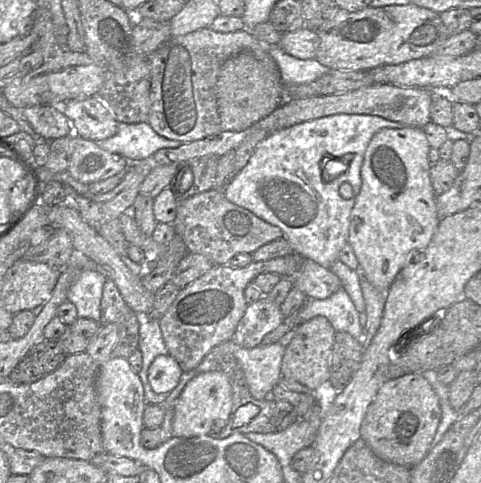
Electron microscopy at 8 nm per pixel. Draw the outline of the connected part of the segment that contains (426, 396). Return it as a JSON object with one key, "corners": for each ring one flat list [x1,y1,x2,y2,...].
{"corners":[[404,374,380,386,363,419,361,438,380,459,414,467,430,451,441,416,439,398,423,374]]}

